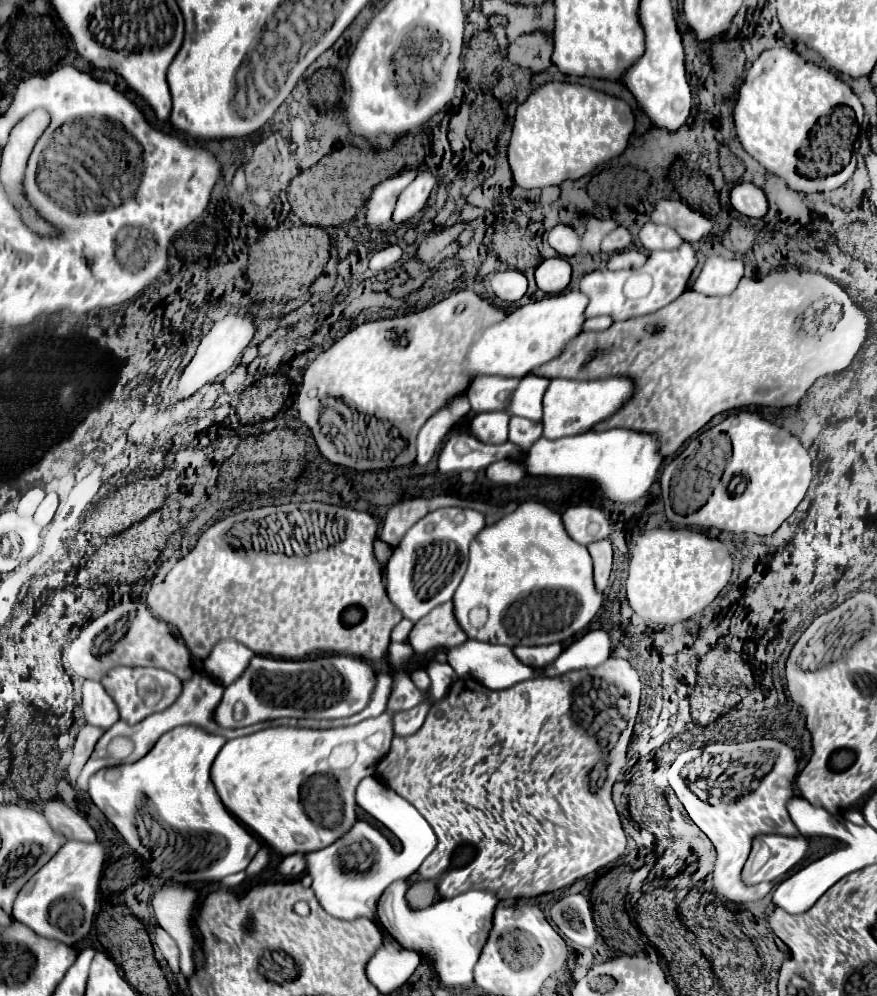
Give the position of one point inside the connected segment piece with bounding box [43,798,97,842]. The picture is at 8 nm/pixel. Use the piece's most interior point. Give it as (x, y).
(61, 818)

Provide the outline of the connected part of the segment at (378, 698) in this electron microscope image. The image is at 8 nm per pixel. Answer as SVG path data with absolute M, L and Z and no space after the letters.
M377 674L377 686L375 686L375 692L373 692L373 696L371 696L369 706L367 706L363 712L355 714L355 716L341 718L341 720L331 720L331 722L323 722L323 728L349 726L349 724L357 724L357 722L361 722L361 720L375 718L375 716L383 714L385 708L387 708L387 702L389 702L391 688L393 688L393 676L391 676L391 674Z

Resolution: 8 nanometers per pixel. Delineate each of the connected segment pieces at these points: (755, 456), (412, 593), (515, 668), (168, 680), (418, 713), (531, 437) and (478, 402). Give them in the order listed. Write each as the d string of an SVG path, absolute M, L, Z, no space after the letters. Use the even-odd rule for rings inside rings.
M753 412L731 414L717 430L723 430L731 440L731 460L707 504L689 516L693 526L761 536L773 534L793 514L809 488L813 478L811 456L793 434ZM767 476L777 478L767 482Z
M443 508L421 518L393 550L385 570L385 586L389 600L401 610L403 618L413 624L429 614L435 606L449 602L467 570L469 544L485 528L485 518L477 510ZM463 514L463 524L455 524L453 518Z
M465 640L459 648L449 648L447 650L447 664L457 672L459 678L473 678L479 684L483 684L489 690L505 690L511 688L517 682L529 680L537 676L539 672L533 668L527 668L523 662L519 662L509 646L499 646L499 644L487 644L479 640Z
M129 666L111 668L111 672L107 672L107 676L103 676L101 684L107 690L107 694L115 700L115 704L121 712L121 720L125 720L127 724L141 722L147 714L165 710L167 706L171 706L177 700L177 696L181 694L181 688L183 688L181 680L177 676L173 676L171 672L163 672L159 668L129 668Z
M419 704L417 708L405 710L405 712L395 712L393 714L393 732L395 736L411 736L415 730L419 730L425 721L425 716L429 712L427 704Z
M511 418L508 440L511 440L513 444L529 450L531 444L535 440L539 440L541 436L543 436L543 424L541 422L533 422L527 418Z
M483 376L471 384L469 402L475 414L503 410L507 406L507 398L517 388L517 378L501 378L501 376Z

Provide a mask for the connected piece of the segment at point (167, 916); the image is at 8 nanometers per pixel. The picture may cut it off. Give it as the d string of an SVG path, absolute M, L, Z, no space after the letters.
M169 882L153 896L153 910L157 924L177 942L181 956L181 972L189 980L195 972L195 936L191 930L193 914L197 908L199 890L183 884Z

